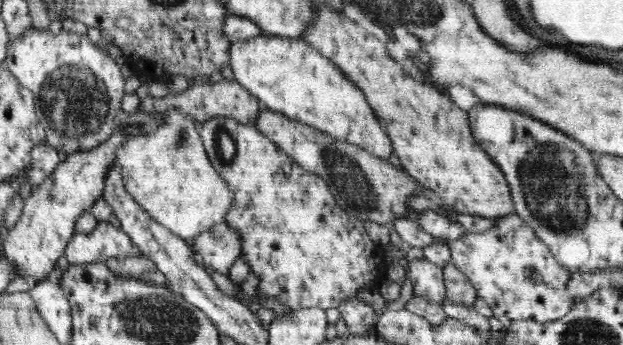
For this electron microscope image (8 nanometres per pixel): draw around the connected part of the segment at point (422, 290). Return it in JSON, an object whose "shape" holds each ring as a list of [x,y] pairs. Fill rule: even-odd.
{"shape":[[[421,259],[412,264],[409,270],[413,291],[417,297],[436,302],[441,302],[446,298],[446,288],[442,267]]]}

